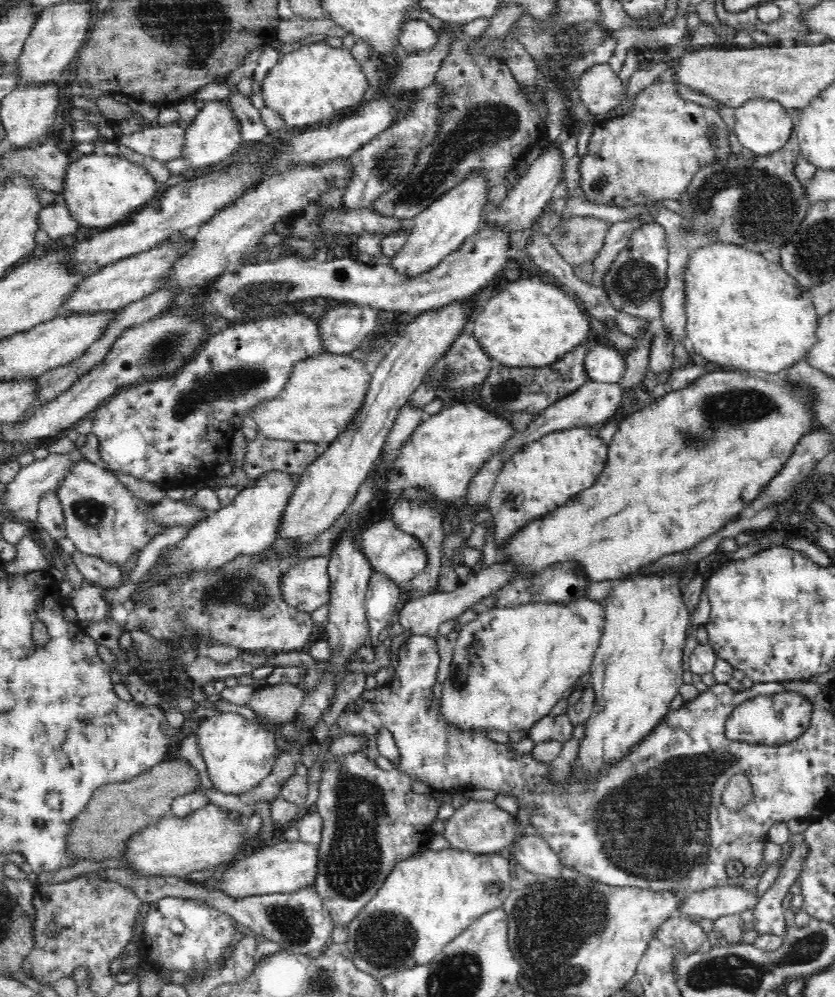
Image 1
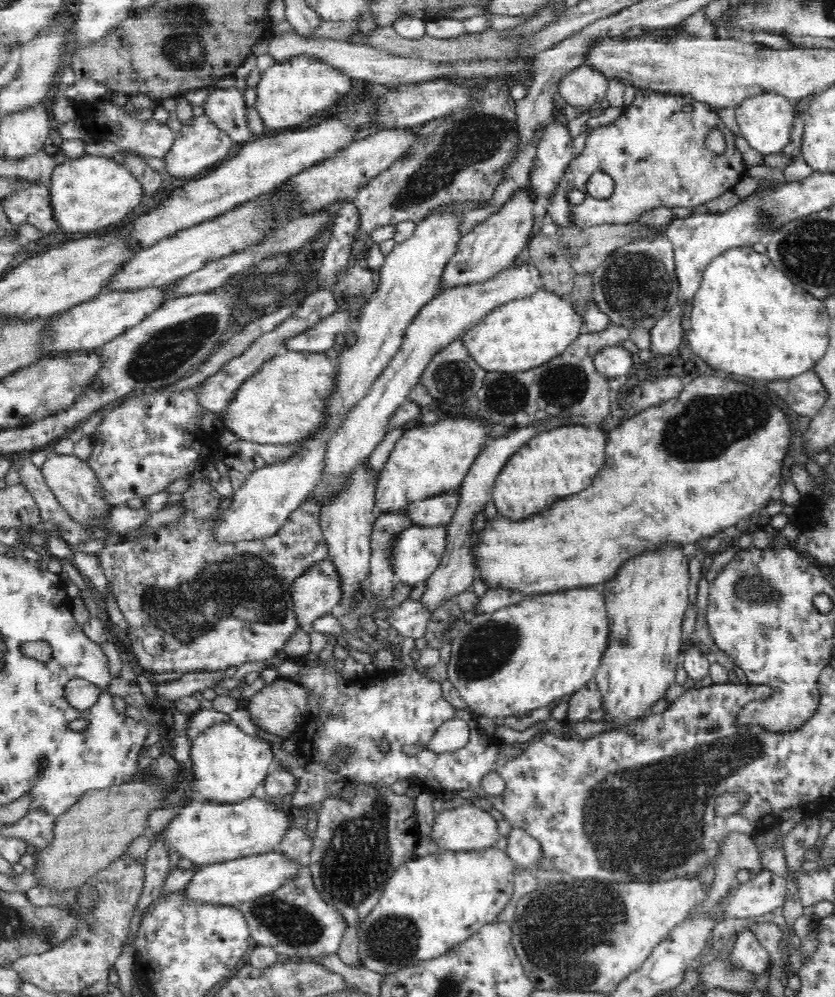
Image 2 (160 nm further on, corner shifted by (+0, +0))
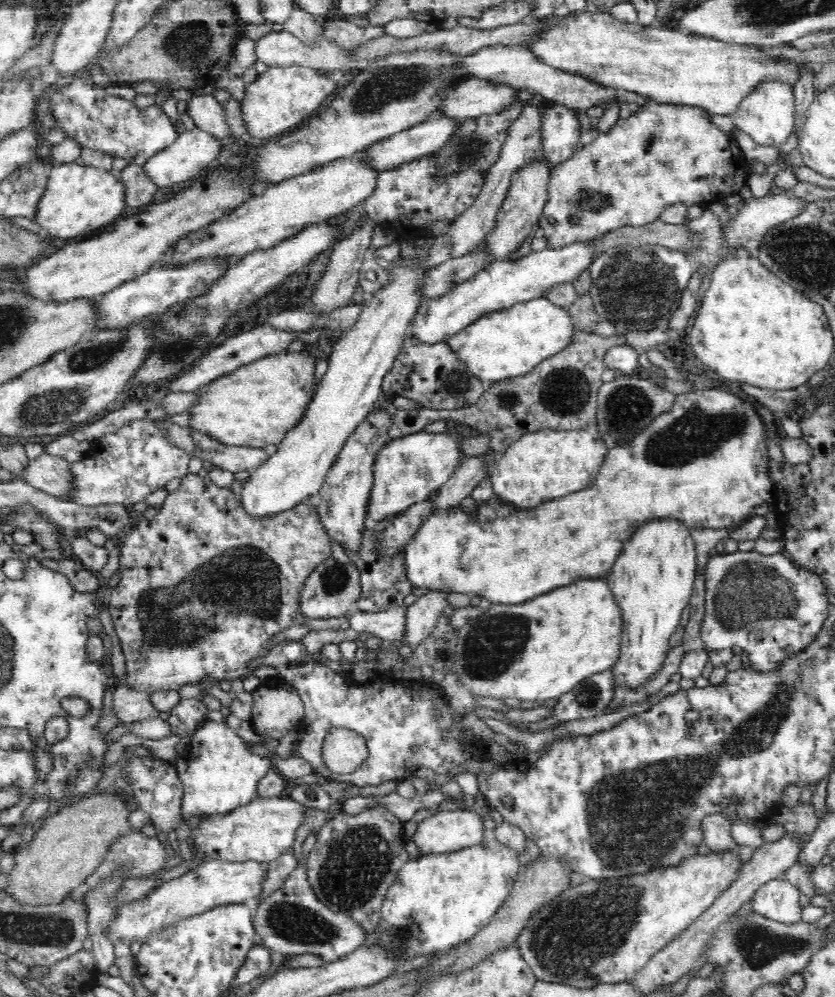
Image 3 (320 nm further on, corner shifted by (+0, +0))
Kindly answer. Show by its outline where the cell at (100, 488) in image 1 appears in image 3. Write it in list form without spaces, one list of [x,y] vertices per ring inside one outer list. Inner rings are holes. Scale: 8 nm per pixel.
[[[46,451],[30,460],[24,482],[62,501],[72,501],[76,494],[72,463]]]

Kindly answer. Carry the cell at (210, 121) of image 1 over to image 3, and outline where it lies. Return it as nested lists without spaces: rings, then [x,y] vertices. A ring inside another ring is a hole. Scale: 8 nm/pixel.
[[[196,127],[194,130],[186,130],[179,134],[174,144],[150,158],[144,168],[159,189],[164,188],[164,186],[170,188],[170,186],[188,182],[194,176],[198,176],[200,172],[207,170],[208,164],[219,158],[223,145],[224,143],[210,135],[210,132],[205,132],[202,128]]]

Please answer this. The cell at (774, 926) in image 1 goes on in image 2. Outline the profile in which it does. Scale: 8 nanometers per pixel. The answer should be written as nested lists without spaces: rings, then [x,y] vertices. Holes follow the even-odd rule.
[[[746,927],[739,932],[735,946],[730,953],[730,963],[732,961],[740,961],[740,967],[756,971],[758,974],[764,973],[771,962],[770,954],[758,943],[756,933]]]

